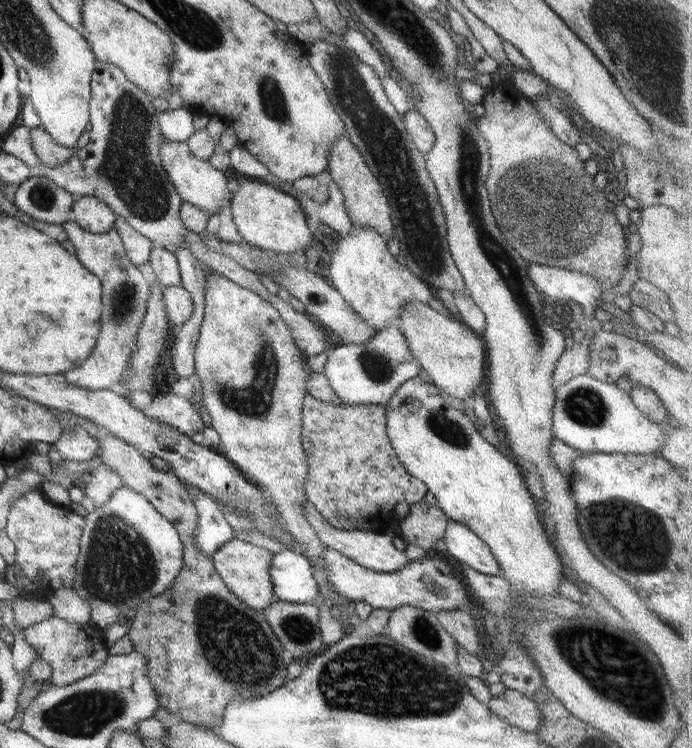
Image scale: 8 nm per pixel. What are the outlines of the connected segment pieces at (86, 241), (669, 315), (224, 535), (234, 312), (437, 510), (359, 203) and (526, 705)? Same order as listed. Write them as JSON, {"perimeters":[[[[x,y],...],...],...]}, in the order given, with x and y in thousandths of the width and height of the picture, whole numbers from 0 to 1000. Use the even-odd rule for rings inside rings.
{"perimeters":[[[[108,294],[90,299],[98,330],[113,340],[113,348],[147,374],[147,436],[139,468],[121,488],[91,503],[98,513],[127,519],[127,521],[168,520],[176,505],[184,483],[191,480],[191,459],[198,456],[198,445],[211,421],[212,402],[218,396],[218,381],[205,369],[195,353],[185,348],[181,329],[168,305],[152,311],[132,311],[121,307]]],[[[922,373],[909,392],[918,409],[931,412],[945,420],[964,437],[971,440],[975,429],[975,416],[964,394],[934,373]]],[[[282,655],[279,663],[279,671],[288,687],[280,727],[306,747],[306,742],[319,729],[338,721],[340,711],[327,698],[327,691],[318,684],[315,672],[306,662]]],[[[312,365],[299,366],[296,377],[296,420],[293,430],[288,443],[288,452],[282,465],[282,499],[289,505],[292,512],[292,541],[298,544],[303,560],[306,560],[305,571],[318,584],[318,599],[321,607],[337,619],[341,626],[351,634],[351,636],[367,648],[383,652],[384,658],[390,658],[393,671],[400,679],[400,686],[408,695],[408,702],[442,735],[444,745],[454,751],[454,762],[457,766],[457,779],[460,779],[460,789],[462,797],[474,801],[474,805],[480,803],[483,797],[483,786],[478,786],[473,778],[473,769],[465,766],[465,757],[468,757],[468,735],[471,729],[460,719],[457,710],[451,706],[449,701],[445,701],[442,690],[439,690],[439,674],[445,670],[442,666],[442,642],[445,639],[445,618],[442,618],[442,607],[439,607],[439,599],[436,598],[435,588],[435,570],[436,570],[436,544],[439,544],[439,531],[444,528],[442,504],[444,500],[436,492],[436,473],[432,465],[425,457],[419,439],[413,434],[413,430],[408,428],[405,420],[399,412],[390,404],[384,404],[382,398],[377,398],[373,393],[368,393],[361,386],[348,385],[344,380],[340,380],[329,372]]],[[[610,667],[594,674],[590,690],[579,694],[578,717],[588,725],[603,727],[614,737],[627,733],[630,722],[642,719],[649,693],[633,675]]],[[[500,179],[488,183],[477,194],[477,207],[474,207],[474,227],[471,237],[483,241],[497,262],[499,278],[509,299],[517,305],[538,303],[540,309],[549,311],[558,321],[569,314],[569,299],[566,299],[566,278],[562,274],[559,262],[553,258],[552,247],[538,233],[535,225],[527,218],[526,210],[514,198],[514,194]]],[[[733,921],[728,929],[723,932],[708,933],[708,939],[702,943],[723,961],[734,964],[751,976],[775,979],[777,971],[780,971],[780,963],[783,963],[780,948],[769,934],[737,921]]]]}

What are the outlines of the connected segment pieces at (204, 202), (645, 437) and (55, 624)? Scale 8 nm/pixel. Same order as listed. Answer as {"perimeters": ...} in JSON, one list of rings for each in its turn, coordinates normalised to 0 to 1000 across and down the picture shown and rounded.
{"perimeters":[[[[237,184],[231,189],[231,211],[234,211],[234,222],[243,231],[251,251],[257,255],[264,270],[275,273],[298,282],[302,287],[311,286],[321,278],[334,274],[335,262],[328,249],[328,239],[324,229],[312,226],[301,215],[283,211],[270,190],[262,191],[254,189],[243,189]]],[[[850,500],[821,507],[815,515],[802,523],[798,568],[802,587],[841,606],[899,606],[947,610],[952,608],[954,599],[961,594],[961,582],[952,570],[954,567],[934,559],[931,552],[919,545],[908,525],[893,519],[890,512],[879,513],[861,508]]],[[[81,824],[65,826],[29,845],[38,858],[75,892],[74,914],[91,918],[136,901],[156,881],[158,865],[147,841],[130,832],[104,834]]]]}

